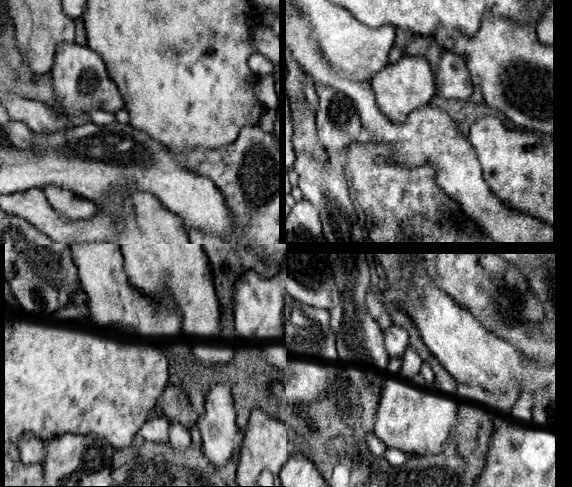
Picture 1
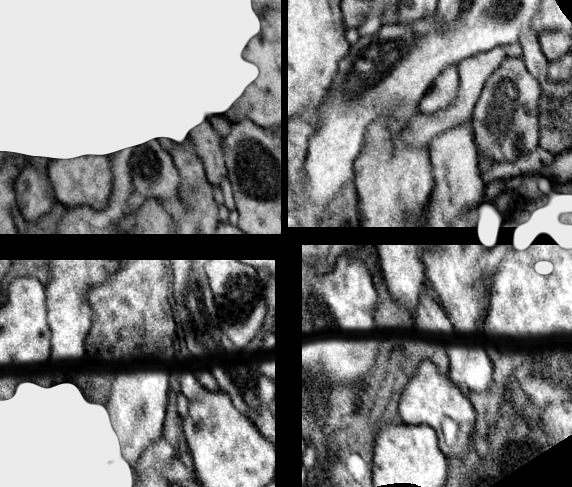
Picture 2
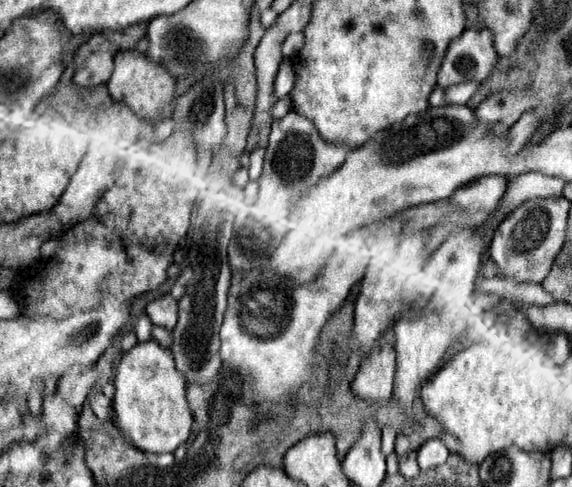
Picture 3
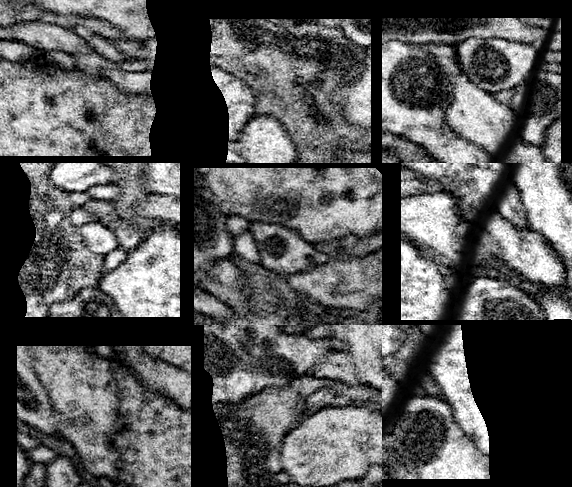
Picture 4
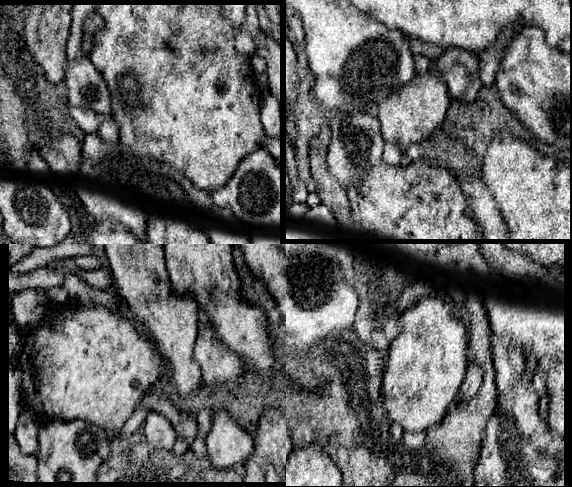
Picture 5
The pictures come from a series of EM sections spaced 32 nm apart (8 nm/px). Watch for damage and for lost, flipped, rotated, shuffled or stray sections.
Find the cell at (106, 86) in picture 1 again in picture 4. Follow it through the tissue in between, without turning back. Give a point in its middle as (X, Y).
(282, 251)

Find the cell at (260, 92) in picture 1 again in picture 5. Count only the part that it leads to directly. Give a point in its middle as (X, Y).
(272, 120)

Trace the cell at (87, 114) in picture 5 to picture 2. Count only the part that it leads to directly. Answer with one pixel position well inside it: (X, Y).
(371, 26)

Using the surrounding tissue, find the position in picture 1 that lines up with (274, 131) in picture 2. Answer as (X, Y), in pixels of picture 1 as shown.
(224, 150)

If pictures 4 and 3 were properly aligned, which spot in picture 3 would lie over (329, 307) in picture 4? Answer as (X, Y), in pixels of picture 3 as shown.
(529, 18)

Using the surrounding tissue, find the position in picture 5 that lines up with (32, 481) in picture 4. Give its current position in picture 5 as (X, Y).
(411, 301)

